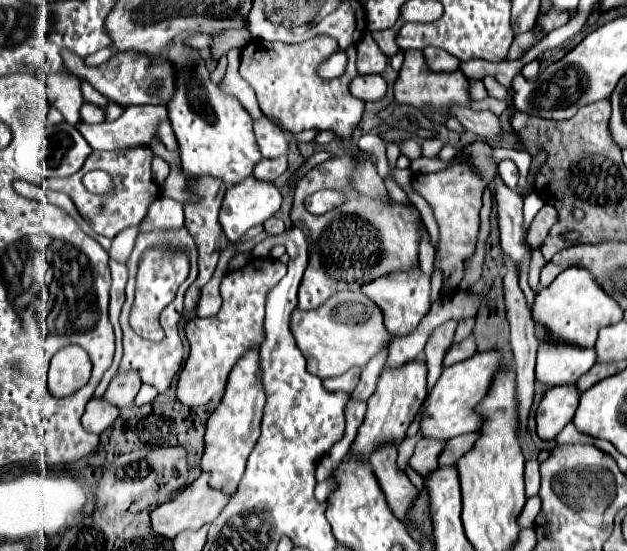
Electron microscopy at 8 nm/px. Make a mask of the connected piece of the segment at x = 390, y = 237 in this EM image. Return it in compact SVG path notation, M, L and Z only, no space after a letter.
M348 155L324 161L322 165L316 165L314 169L310 169L306 173L306 177L298 183L296 193L294 193L294 203L290 209L290 219L292 225L302 229L306 233L306 241L308 241L308 267L304 273L304 279L300 283L300 291L298 291L298 307L302 311L310 311L310 309L318 309L326 299L330 299L332 295L336 295L338 291L342 291L344 287L348 289L360 289L366 283L372 283L380 277L386 277L394 271L408 271L412 267L418 265L418 249L420 249L420 241L422 241L422 215L414 205L402 205L390 199L390 203L386 203L386 199L374 199L374 197L366 197L362 193L354 193L354 213L324 213L324 215L310 215L304 209L304 199L320 189L332 189L332 191L342 191L348 193L350 185L350 177L352 175L352 159Z

